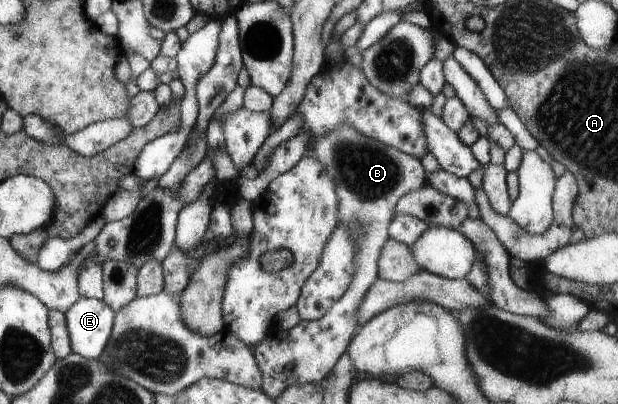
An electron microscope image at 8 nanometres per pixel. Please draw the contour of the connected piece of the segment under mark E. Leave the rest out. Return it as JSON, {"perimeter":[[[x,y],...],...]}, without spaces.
{"perimeter":[[[78,298],[64,315],[70,351],[97,358],[109,340],[115,312],[102,300]]]}

